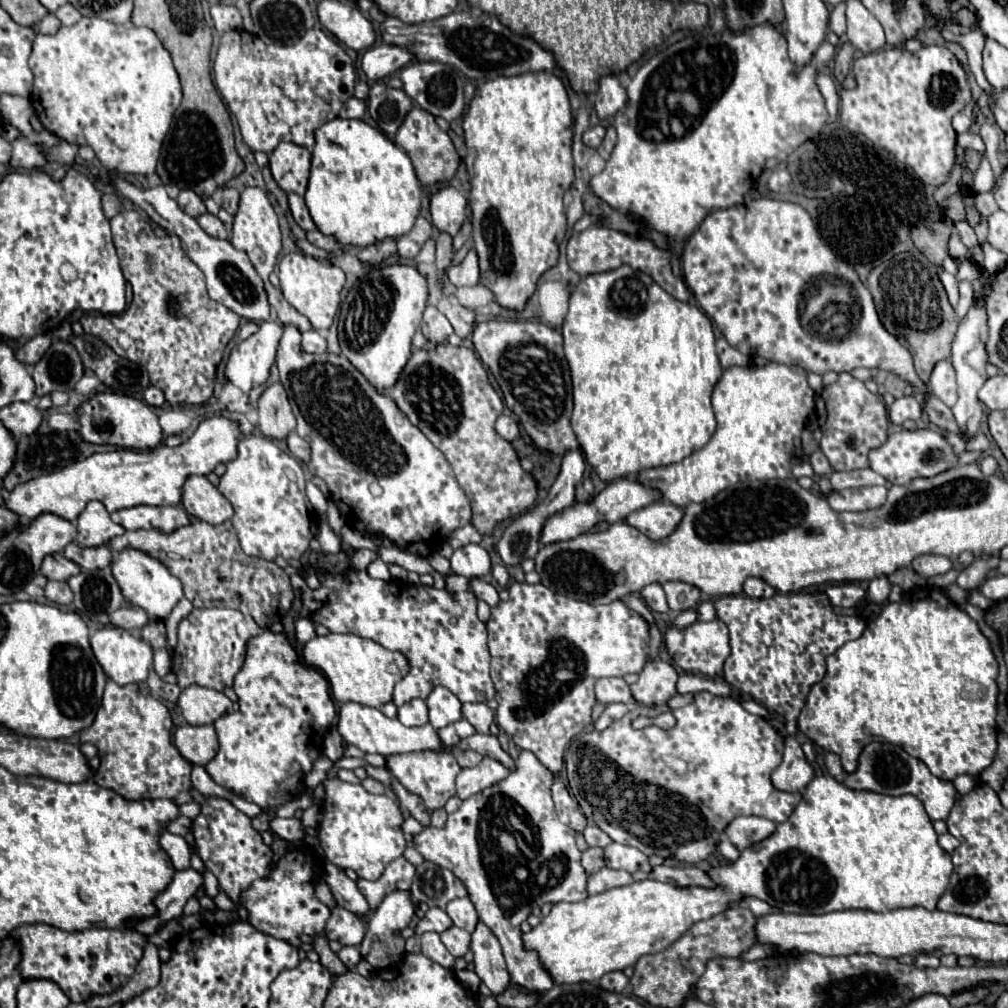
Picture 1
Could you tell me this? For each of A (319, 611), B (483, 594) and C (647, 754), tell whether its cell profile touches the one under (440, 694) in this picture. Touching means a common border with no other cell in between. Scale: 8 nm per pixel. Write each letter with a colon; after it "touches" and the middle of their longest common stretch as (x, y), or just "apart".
A: touches (446, 688)
B: apart
C: apart

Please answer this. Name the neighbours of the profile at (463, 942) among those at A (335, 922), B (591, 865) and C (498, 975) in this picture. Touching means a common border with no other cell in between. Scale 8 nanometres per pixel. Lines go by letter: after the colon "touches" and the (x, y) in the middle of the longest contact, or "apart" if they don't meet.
A: apart
B: apart
C: touches (470, 941)

